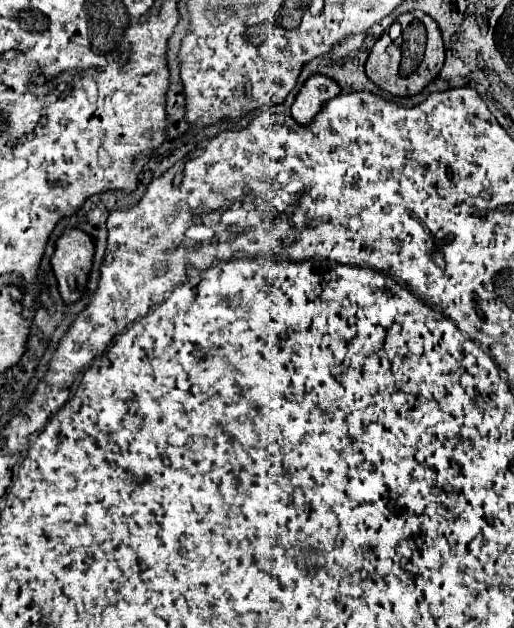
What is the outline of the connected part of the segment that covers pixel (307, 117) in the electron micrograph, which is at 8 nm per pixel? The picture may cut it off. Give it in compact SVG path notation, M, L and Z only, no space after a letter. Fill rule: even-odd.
M320 74L310 76L306 80L306 84L300 88L300 92L292 104L290 116L298 124L310 124L322 112L326 100L332 100L338 94L340 94L340 86L334 80L320 76Z

